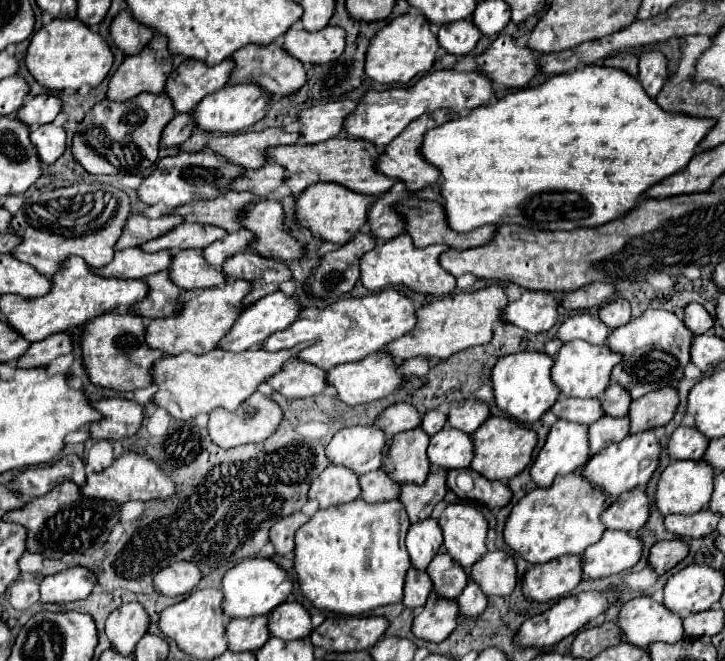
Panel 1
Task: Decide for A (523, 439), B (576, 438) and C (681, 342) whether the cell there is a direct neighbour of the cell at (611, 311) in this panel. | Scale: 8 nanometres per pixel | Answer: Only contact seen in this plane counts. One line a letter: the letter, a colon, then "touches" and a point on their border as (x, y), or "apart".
A: apart
B: apart
C: touches (621, 326)

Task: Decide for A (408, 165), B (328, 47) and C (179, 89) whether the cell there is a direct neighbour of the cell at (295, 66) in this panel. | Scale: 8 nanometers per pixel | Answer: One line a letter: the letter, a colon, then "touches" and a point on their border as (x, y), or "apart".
A: apart
B: touches (292, 56)
C: touches (231, 70)

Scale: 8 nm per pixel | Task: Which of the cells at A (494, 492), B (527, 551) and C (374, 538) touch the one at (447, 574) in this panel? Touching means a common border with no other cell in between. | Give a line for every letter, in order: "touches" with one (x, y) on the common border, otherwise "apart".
A: apart
B: apart
C: apart

